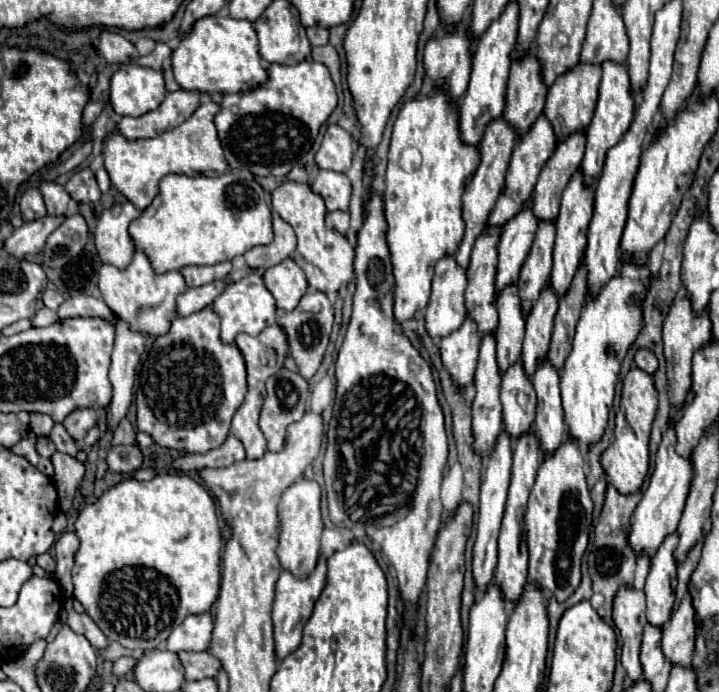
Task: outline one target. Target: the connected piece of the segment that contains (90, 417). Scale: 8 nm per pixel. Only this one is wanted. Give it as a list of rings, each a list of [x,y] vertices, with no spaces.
[[[78,408],[70,412],[62,424],[76,442],[82,442],[86,432],[96,424],[96,412],[92,408]]]

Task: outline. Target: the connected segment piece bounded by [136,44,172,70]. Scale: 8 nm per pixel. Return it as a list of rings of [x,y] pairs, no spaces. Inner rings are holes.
[[[156,44],[156,48],[148,54],[148,56],[142,56],[140,60],[136,60],[140,66],[146,66],[146,68],[152,68],[152,70],[162,70],[162,64],[166,58],[170,58],[172,50],[166,46],[166,44]]]

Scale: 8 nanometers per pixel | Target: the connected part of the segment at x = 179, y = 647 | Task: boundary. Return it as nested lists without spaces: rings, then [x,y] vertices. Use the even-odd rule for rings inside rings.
[[[208,612],[198,614],[198,616],[188,616],[180,626],[174,628],[174,632],[170,634],[170,638],[166,642],[166,648],[172,652],[208,650],[210,638],[212,638],[212,628],[214,628],[214,624],[212,624],[212,618]]]

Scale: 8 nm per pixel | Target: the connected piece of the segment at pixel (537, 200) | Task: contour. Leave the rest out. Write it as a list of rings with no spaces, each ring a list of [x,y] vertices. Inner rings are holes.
[[[576,132],[564,142],[560,142],[552,158],[546,162],[532,194],[532,214],[538,220],[542,222],[556,220],[562,192],[582,162],[584,144],[586,144],[584,134]]]

